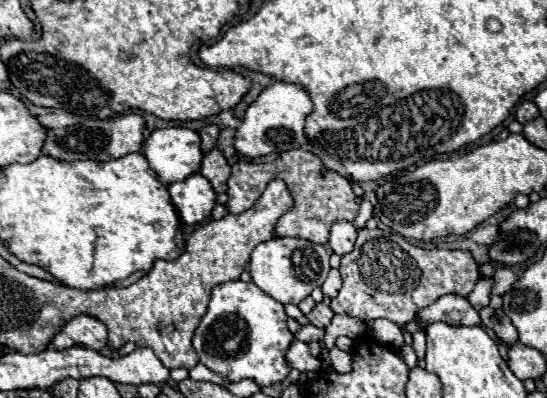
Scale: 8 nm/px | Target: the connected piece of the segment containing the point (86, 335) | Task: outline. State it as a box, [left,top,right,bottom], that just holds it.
[52,315,108,351]

